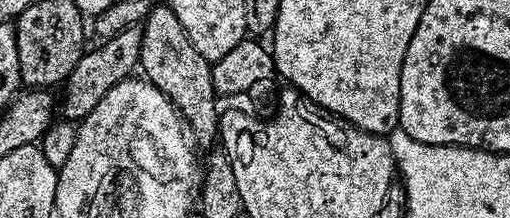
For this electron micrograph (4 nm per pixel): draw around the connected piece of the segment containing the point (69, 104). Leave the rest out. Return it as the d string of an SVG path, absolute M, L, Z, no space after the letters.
M137 25L115 32L102 47L97 47L94 51L86 50L75 69L71 69L71 73L65 78L65 96L62 99L60 96L59 99L60 114L62 111L65 114L62 116L69 121L86 119L95 109L95 105L99 105L99 101L103 101L103 97L107 97L107 93L111 93L111 89L119 85L119 81L130 78L138 70L140 62L141 27Z

